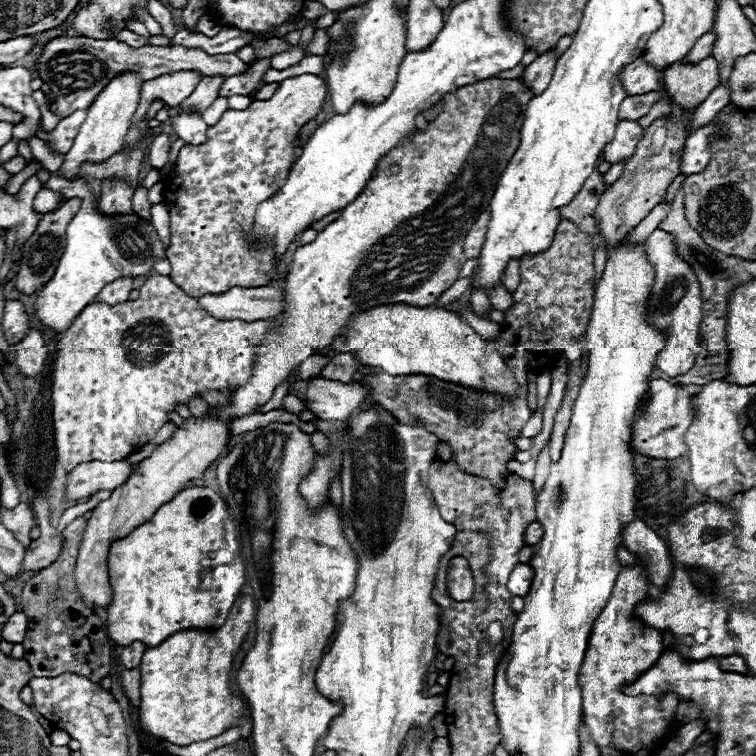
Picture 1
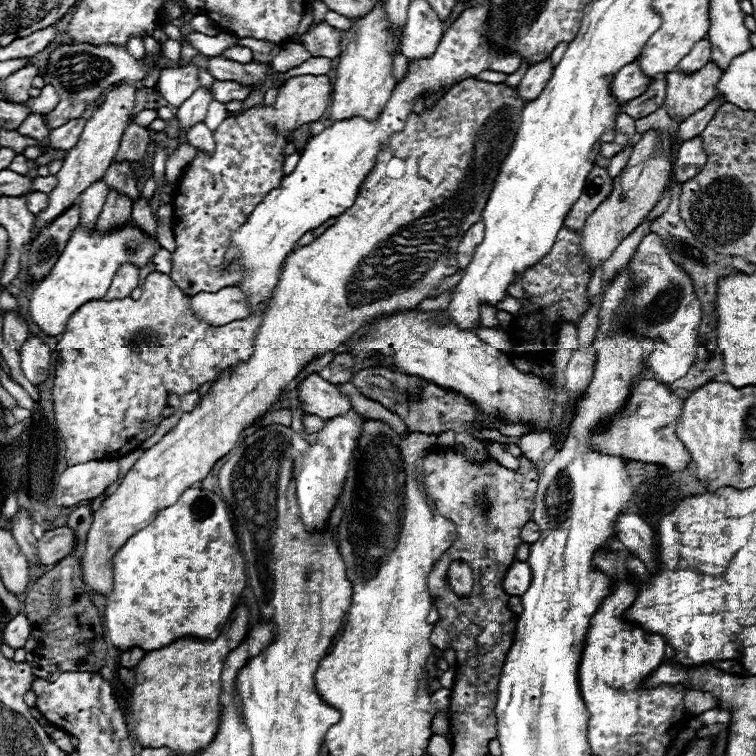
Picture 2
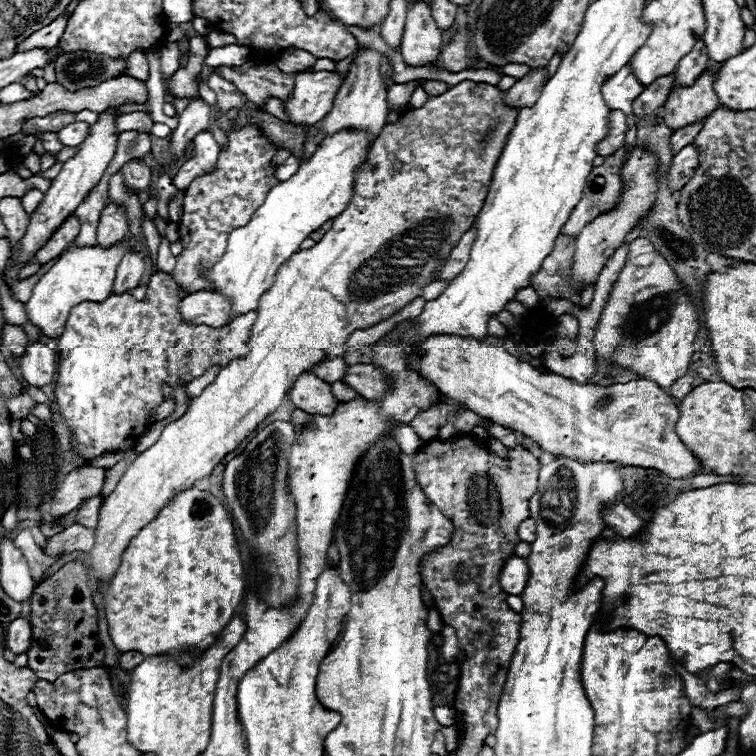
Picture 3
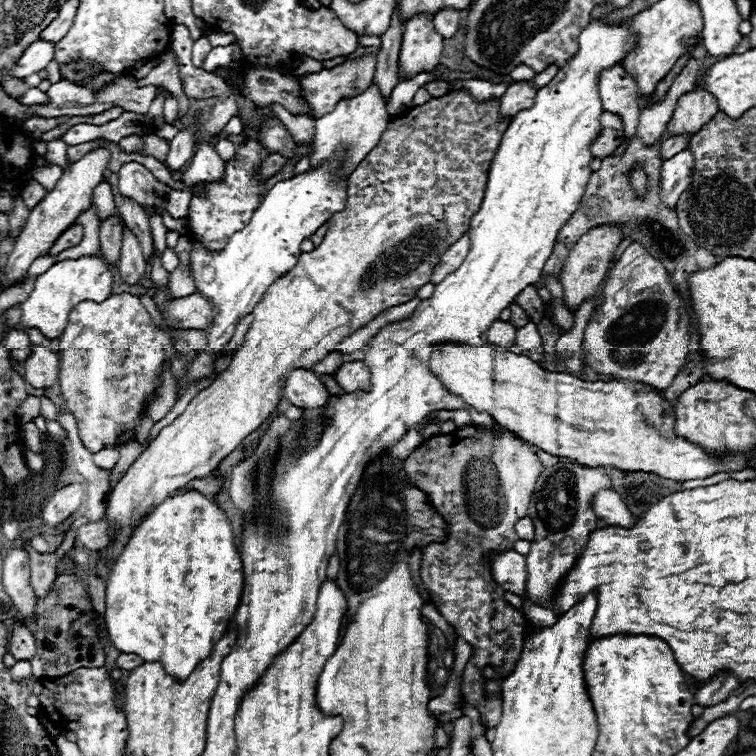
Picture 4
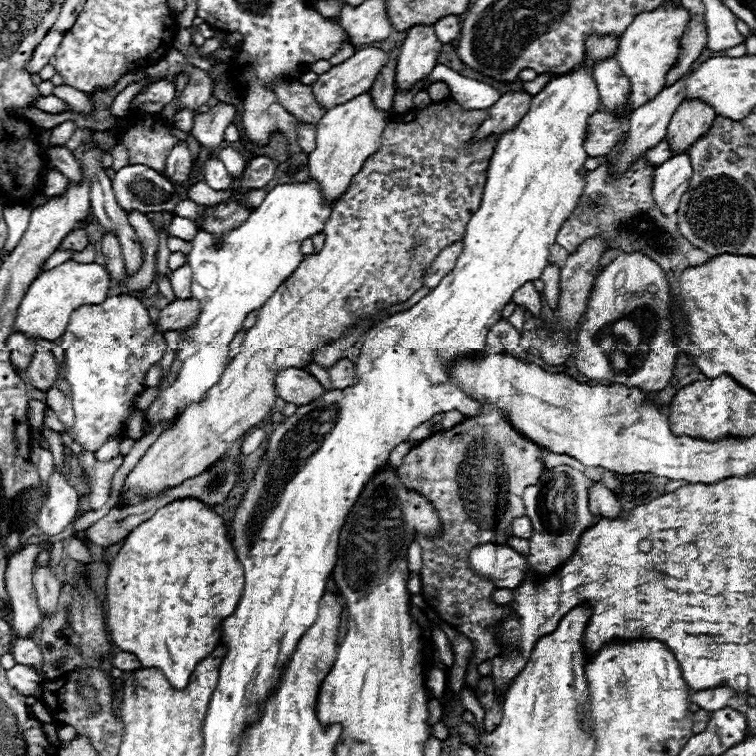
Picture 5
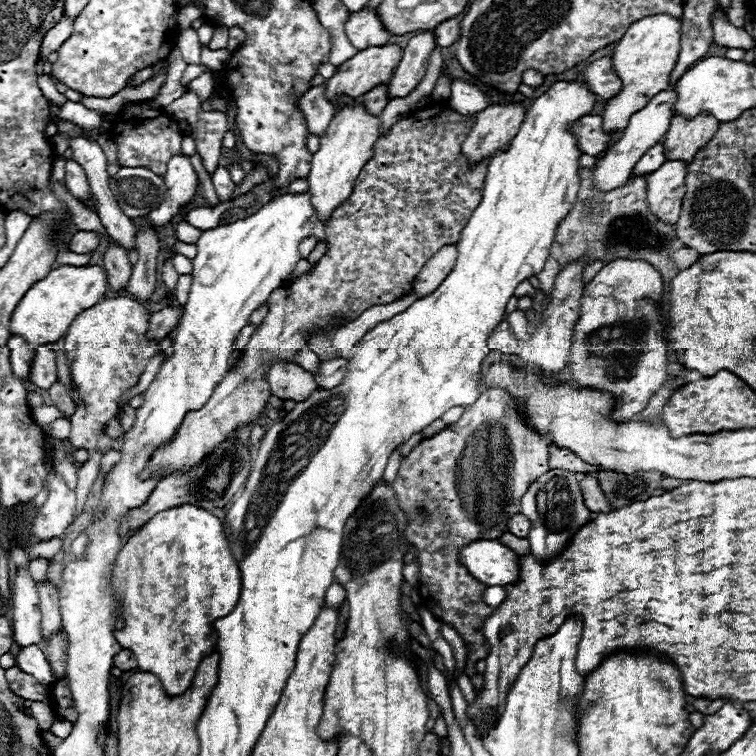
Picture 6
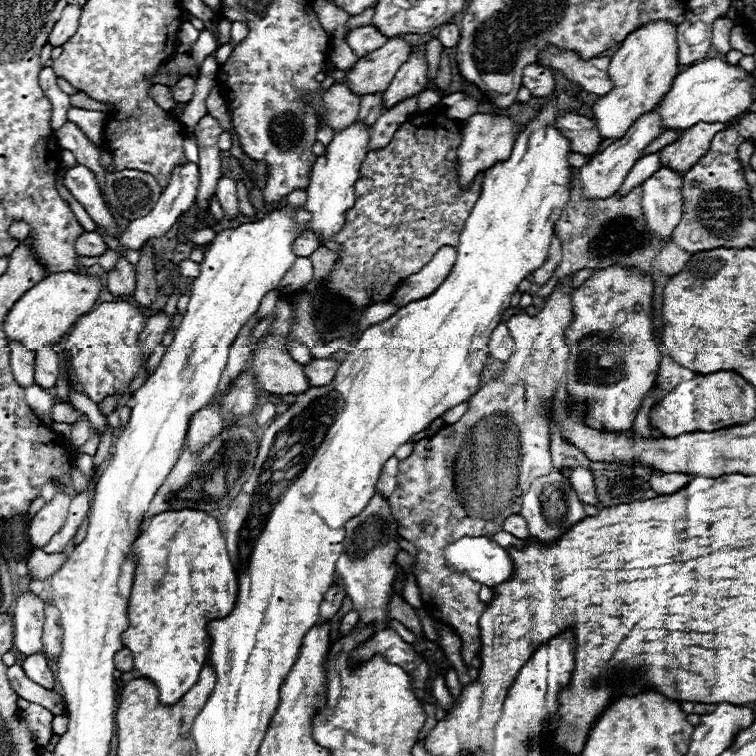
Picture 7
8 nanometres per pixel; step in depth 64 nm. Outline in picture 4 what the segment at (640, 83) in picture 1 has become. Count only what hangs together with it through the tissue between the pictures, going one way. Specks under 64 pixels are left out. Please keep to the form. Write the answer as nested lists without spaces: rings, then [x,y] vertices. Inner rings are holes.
[[[614,66],[600,74],[600,98],[606,112],[620,114],[626,138],[636,136],[638,128],[638,84],[624,66]]]

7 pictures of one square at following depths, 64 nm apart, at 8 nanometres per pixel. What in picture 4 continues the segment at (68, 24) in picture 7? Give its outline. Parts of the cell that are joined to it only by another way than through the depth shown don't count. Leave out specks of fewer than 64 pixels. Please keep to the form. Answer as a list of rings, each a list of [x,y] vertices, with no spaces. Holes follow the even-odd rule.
[[[34,42],[24,50],[24,54],[18,58],[16,66],[10,70],[16,78],[26,78],[30,74],[36,74],[48,66],[48,62],[54,58],[54,44],[50,42]]]

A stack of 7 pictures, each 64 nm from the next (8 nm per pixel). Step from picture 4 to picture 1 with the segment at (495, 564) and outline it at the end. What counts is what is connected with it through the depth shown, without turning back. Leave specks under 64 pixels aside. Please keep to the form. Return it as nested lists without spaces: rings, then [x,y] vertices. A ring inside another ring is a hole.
[[[518,564],[510,578],[508,578],[508,590],[512,596],[526,596],[530,592],[530,586],[532,586],[532,580],[534,580],[534,568],[528,566],[528,564]]]

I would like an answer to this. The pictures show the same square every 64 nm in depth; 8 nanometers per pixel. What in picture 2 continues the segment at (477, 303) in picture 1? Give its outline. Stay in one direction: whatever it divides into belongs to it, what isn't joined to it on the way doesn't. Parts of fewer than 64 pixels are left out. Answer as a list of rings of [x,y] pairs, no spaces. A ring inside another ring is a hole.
[[[482,304],[482,306],[480,306],[480,320],[482,320],[484,326],[498,326],[496,308],[492,308],[490,304]]]

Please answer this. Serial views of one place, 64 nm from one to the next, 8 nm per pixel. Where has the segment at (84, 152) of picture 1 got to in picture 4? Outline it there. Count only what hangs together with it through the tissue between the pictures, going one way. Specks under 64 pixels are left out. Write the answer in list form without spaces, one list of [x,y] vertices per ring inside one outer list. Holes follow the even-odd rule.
[[[96,148],[96,150],[90,150],[86,156],[82,156],[80,160],[72,162],[68,168],[64,168],[58,184],[46,192],[44,200],[40,204],[36,204],[32,210],[30,210],[30,216],[26,220],[26,226],[22,230],[22,234],[18,236],[16,244],[14,244],[14,250],[12,254],[8,256],[8,262],[4,266],[4,274],[6,274],[6,280],[10,282],[8,286],[16,284],[16,282],[22,282],[26,270],[30,268],[30,264],[44,256],[48,252],[48,248],[54,244],[54,240],[70,226],[76,222],[78,214],[82,210],[86,210],[90,204],[92,204],[92,192],[94,188],[98,186],[98,182],[102,182],[102,172],[108,168],[110,164],[110,150],[108,148]]]

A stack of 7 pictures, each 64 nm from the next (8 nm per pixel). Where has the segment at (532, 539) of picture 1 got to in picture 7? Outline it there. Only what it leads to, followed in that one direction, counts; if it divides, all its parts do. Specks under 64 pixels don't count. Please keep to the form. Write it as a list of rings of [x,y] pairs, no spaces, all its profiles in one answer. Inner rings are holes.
[[[512,514],[510,518],[506,518],[502,530],[516,538],[528,538],[528,524],[526,524],[526,518],[522,518],[520,514]]]

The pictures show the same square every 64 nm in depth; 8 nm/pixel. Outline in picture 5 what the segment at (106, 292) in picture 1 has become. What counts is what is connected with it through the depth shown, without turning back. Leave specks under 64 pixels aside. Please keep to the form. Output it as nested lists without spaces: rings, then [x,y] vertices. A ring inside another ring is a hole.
[[[90,150],[86,152],[82,158],[80,158],[80,164],[86,168],[86,174],[88,178],[92,180],[92,186],[90,186],[90,202],[92,202],[92,214],[94,218],[106,228],[106,230],[112,230],[118,240],[120,240],[120,246],[122,246],[122,256],[124,256],[124,270],[126,270],[126,276],[134,276],[140,266],[142,266],[142,248],[140,248],[140,242],[136,238],[136,232],[134,228],[128,224],[128,216],[126,212],[120,208],[120,204],[116,202],[114,198],[114,190],[112,190],[112,182],[110,178],[106,176],[104,168],[100,166],[100,158],[102,158],[102,150]]]

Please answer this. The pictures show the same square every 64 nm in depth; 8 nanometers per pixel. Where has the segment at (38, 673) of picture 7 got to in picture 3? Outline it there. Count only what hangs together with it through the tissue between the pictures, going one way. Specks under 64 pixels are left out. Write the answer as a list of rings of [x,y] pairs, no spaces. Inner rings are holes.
[[[16,618],[10,622],[10,626],[6,628],[6,646],[14,652],[26,652],[30,646],[30,638],[32,638],[32,628],[28,624],[26,618]]]

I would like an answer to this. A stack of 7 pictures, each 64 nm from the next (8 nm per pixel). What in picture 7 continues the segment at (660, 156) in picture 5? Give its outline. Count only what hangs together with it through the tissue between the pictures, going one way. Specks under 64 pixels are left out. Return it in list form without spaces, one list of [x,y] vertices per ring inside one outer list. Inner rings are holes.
[[[658,152],[648,154],[648,156],[642,156],[642,158],[632,166],[632,170],[630,170],[630,174],[626,176],[624,184],[620,186],[618,194],[626,194],[626,192],[630,192],[634,186],[640,186],[646,178],[650,178],[650,174],[654,174],[654,170],[660,170],[660,166],[662,166],[662,164],[660,164]]]

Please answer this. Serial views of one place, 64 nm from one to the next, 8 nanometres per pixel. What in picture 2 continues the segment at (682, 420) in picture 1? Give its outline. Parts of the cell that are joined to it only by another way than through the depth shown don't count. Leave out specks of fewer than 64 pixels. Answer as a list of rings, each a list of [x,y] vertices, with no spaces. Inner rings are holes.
[[[642,380],[638,382],[634,394],[630,396],[626,408],[618,414],[608,434],[594,438],[594,444],[602,452],[622,454],[630,460],[640,460],[648,464],[662,464],[670,470],[684,470],[690,464],[690,454],[686,446],[676,436],[676,426],[680,422],[684,408],[684,398],[670,392],[662,382]]]

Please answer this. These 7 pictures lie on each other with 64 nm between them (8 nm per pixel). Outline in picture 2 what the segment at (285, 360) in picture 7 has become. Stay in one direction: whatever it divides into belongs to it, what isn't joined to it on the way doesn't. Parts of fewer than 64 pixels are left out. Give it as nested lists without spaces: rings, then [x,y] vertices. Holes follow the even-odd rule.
[[[318,374],[308,376],[300,384],[300,404],[308,414],[316,414],[324,420],[336,418],[338,414],[348,414],[352,404],[350,396],[342,394],[336,384],[322,380]]]

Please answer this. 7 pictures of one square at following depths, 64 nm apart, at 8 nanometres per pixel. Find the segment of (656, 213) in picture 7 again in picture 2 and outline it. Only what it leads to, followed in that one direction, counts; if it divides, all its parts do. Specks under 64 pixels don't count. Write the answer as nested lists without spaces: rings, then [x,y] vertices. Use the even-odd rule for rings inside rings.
[[[690,138],[678,148],[678,156],[674,162],[674,180],[676,184],[684,184],[692,176],[696,176],[706,164],[706,152],[702,146],[702,138]]]

